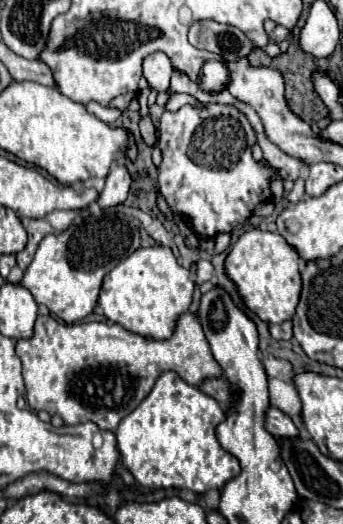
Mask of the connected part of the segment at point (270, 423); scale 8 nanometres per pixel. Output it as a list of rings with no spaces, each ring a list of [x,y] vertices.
[[[270,406],[264,414],[264,426],[268,432],[274,432],[276,438],[282,438],[282,436],[298,436],[298,430],[296,426],[292,424],[292,420],[278,408]]]

